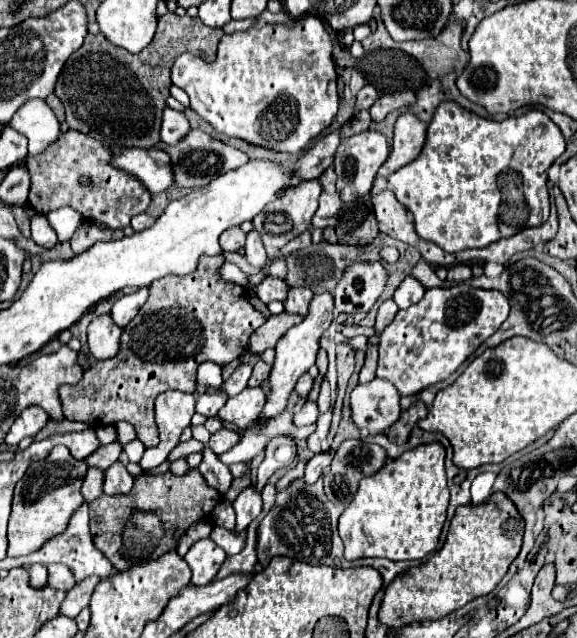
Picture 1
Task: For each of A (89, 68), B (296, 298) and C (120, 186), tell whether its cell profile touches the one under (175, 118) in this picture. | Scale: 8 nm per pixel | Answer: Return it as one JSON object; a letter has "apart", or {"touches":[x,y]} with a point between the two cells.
{"A":{"touches":[161,124]},"B":"apart","C":"apart"}

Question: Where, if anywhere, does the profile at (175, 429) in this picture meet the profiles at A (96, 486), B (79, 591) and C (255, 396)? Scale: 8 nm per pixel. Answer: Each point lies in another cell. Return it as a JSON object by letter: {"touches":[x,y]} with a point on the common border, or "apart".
{"A":"apart","B":"apart","C":"apart"}

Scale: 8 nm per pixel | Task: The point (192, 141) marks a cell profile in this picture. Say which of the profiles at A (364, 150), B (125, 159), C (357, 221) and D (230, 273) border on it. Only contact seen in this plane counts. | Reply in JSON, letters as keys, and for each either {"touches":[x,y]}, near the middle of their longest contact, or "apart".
{"A":"apart","B":{"touches":[171,162]},"C":"apart","D":"apart"}

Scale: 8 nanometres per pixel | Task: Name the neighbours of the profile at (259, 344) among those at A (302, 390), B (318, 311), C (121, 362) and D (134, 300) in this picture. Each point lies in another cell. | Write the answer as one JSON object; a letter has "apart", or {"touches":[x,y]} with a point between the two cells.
{"A":"apart","B":{"touches":[287,331]},"C":{"touches":[252,333]},"D":"apart"}

